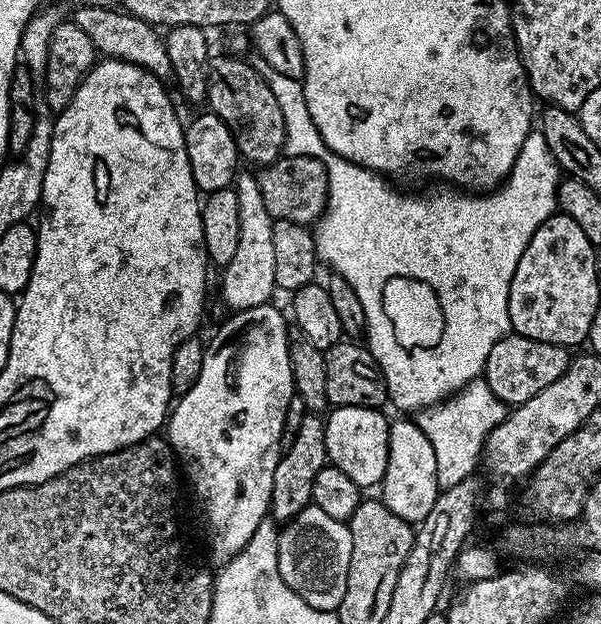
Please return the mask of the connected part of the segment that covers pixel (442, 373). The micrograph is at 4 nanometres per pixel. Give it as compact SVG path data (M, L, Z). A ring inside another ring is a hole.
M254 57L252 59L255 72L263 76L267 88L275 95L275 101L279 104L280 111L283 112L285 121L285 148L286 155L307 156L308 158L318 158L327 172L327 204L325 212L317 219L313 230L313 239L317 249L318 259L325 262L330 267L332 273L343 276L351 288L355 288L355 296L359 296L359 304L363 304L365 313L365 332L369 350L373 353L373 359L377 361L377 366L381 370L381 375L385 378L385 387L389 393L388 401L394 402L397 406L417 406L416 408L426 408L434 406L450 397L454 392L461 391L469 382L482 377L485 369L487 356L491 356L491 348L499 344L499 340L510 333L509 324L509 293L511 292L511 280L515 276L515 268L519 264L519 256L527 248L531 236L550 218L558 209L557 204L557 183L563 177L563 171L557 165L555 156L551 156L551 148L547 148L547 140L543 140L540 129L530 129L529 135L523 140L519 156L511 168L508 178L500 186L488 192L462 192L457 188L445 188L449 190L437 190L434 194L429 194L426 198L416 198L413 194L404 194L401 190L392 190L390 183L382 175L376 174L374 170L363 168L354 162L348 162L343 156L331 152L327 144L323 144L323 136L319 136L319 128L315 128L315 120L311 120L311 112L307 112L307 100L301 87L302 79L282 76L267 64L267 60Z

